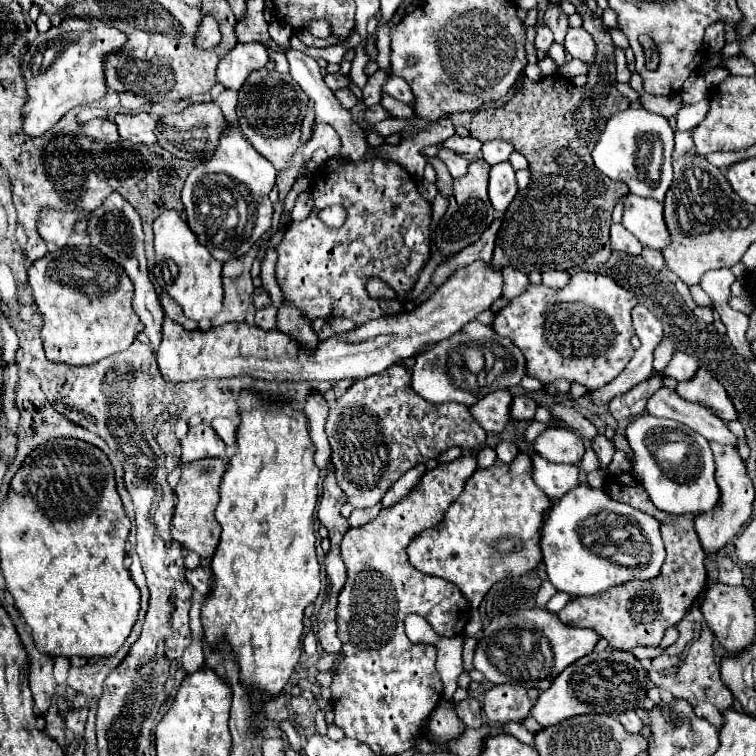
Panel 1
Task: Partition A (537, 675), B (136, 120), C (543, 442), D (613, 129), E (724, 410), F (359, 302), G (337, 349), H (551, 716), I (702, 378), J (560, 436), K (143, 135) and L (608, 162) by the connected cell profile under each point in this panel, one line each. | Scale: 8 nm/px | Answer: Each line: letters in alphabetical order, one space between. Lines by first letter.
A
B K
C J
D L
E I
F
G
H

